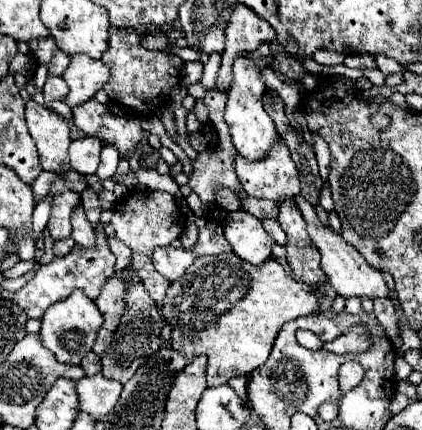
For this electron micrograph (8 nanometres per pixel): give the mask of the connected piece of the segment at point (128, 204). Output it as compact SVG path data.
M133 191L121 203L115 205L111 225L115 227L117 237L125 245L129 245L133 249L133 265L131 265L131 269L139 273L139 277L141 277L143 285L147 287L147 291L151 293L153 301L161 307L163 299L165 299L165 291L169 287L169 281L155 271L153 261L151 261L151 253L153 253L155 247L169 245L173 239L177 239L181 235L183 215L181 215L181 211L177 207L175 197L165 193L165 191Z

